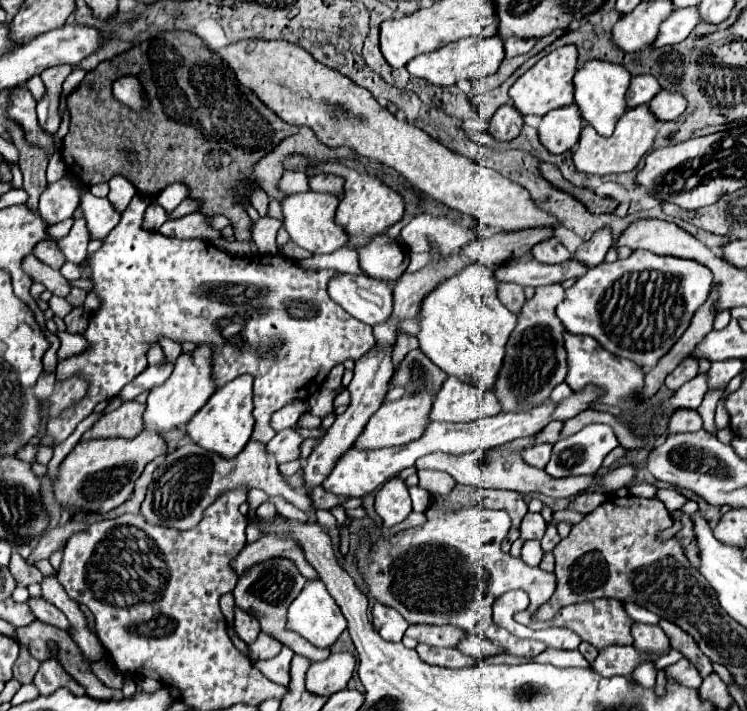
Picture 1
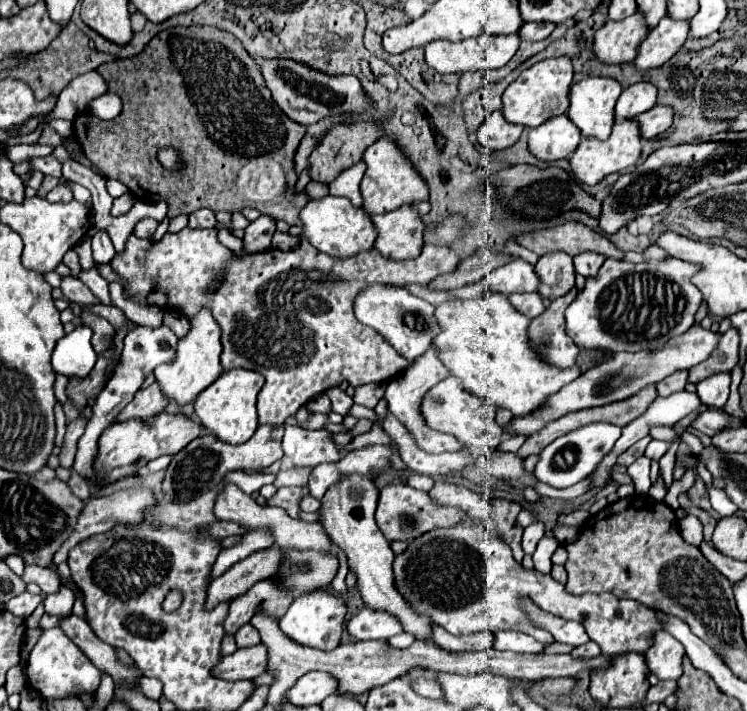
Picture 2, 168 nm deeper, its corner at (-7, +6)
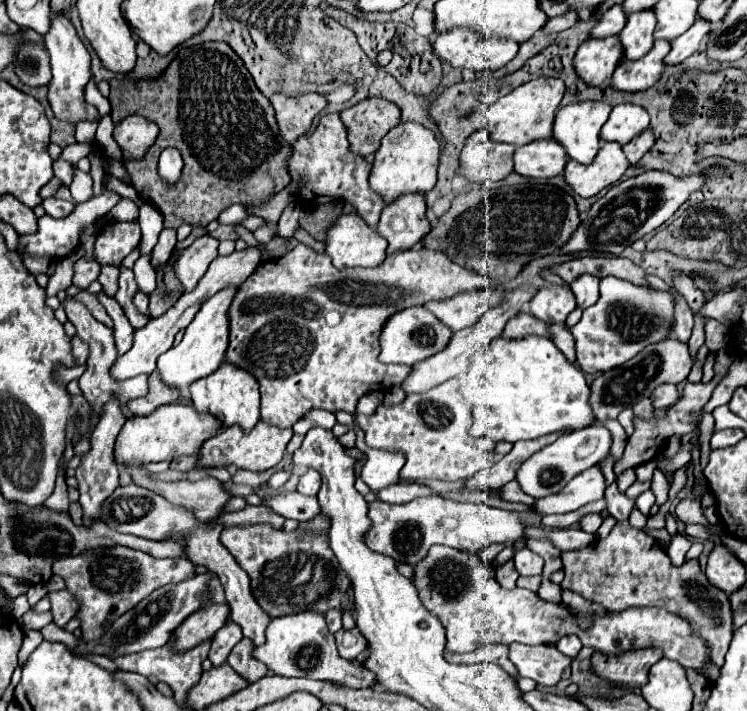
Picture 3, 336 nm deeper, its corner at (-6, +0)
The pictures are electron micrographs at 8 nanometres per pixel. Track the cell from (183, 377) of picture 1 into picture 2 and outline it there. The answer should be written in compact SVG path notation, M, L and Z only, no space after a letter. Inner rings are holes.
M201 308L201 312L197 312L197 316L189 318L189 326L191 326L189 332L183 338L179 338L179 342L177 342L175 360L155 368L155 378L157 378L163 394L179 404L193 402L199 396L199 392L203 392L209 384L213 384L223 372L221 362L219 362L221 328L215 322L215 318L211 316L211 310Z

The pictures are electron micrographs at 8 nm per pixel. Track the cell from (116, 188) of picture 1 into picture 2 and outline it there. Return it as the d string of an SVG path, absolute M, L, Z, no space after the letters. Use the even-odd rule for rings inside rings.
M123 194L123 196L119 196L115 202L113 202L113 210L111 210L111 214L113 216L121 216L121 214L127 214L127 210L133 206L133 196L131 194Z

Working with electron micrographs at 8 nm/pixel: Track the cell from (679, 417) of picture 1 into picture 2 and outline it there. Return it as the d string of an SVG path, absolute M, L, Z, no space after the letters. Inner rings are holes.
M707 410L703 412L691 426L695 432L699 434L705 434L705 436L713 436L717 434L717 430L725 430L725 428L731 428L731 422L725 414L721 414L719 410Z

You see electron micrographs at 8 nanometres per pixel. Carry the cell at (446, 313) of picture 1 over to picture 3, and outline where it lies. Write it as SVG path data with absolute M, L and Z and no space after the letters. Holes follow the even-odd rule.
M530 334L508 340L498 336L490 342L490 348L482 354L478 364L458 378L462 380L462 392L474 392L472 436L476 438L486 436L496 442L518 442L566 428L580 430L586 428L588 422L594 424L592 410L588 408L588 384L584 372L568 362L550 338Z

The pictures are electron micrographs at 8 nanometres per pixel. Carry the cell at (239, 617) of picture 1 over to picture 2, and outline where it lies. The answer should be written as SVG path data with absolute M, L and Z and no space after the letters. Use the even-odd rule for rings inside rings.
M245 624L245 626L241 626L241 628L237 630L237 634L235 634L235 644L237 644L237 648L257 646L259 642L261 642L261 638L259 638L257 630L255 630L251 624Z

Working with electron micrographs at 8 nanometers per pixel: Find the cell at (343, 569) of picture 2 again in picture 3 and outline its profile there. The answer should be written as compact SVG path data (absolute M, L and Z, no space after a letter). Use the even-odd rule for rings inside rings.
M331 609L325 614L328 629L332 634L342 628L342 615L338 609Z

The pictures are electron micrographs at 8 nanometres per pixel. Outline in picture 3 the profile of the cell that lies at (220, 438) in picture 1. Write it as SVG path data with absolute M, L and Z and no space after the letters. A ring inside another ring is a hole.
M224 362L212 376L198 380L190 388L194 408L202 414L216 416L222 426L240 426L244 432L250 432L260 420L260 384L254 376Z

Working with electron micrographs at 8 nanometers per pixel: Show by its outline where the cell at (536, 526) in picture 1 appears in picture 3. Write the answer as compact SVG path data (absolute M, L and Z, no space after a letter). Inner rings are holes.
M526 546L514 554L514 564L520 576L532 576L542 572L542 558L532 554L532 550L528 550Z

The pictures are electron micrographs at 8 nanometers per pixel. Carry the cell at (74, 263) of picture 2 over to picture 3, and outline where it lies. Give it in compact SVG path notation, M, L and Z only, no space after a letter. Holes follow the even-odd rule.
M80 258L74 262L74 278L72 284L78 286L80 290L86 290L90 286L90 282L94 282L100 274L100 264L88 258Z

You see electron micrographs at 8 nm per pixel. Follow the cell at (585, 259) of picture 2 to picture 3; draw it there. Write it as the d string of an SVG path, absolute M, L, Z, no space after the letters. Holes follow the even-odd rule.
M582 274L574 282L570 282L570 288L572 288L572 292L578 300L578 306L588 308L598 300L598 296L600 296L598 294L598 284L600 284L600 280L592 274Z

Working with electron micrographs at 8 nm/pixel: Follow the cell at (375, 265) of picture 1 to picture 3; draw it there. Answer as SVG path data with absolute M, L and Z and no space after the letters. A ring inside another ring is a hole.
M400 196L396 204L382 210L376 230L388 240L388 254L404 252L416 246L430 232L424 196Z

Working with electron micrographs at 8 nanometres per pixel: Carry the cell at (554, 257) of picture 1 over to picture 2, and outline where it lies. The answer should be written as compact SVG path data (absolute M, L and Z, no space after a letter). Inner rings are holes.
M553 252L541 256L535 270L541 282L537 292L545 300L555 300L559 296L565 296L575 286L573 258L565 252Z

